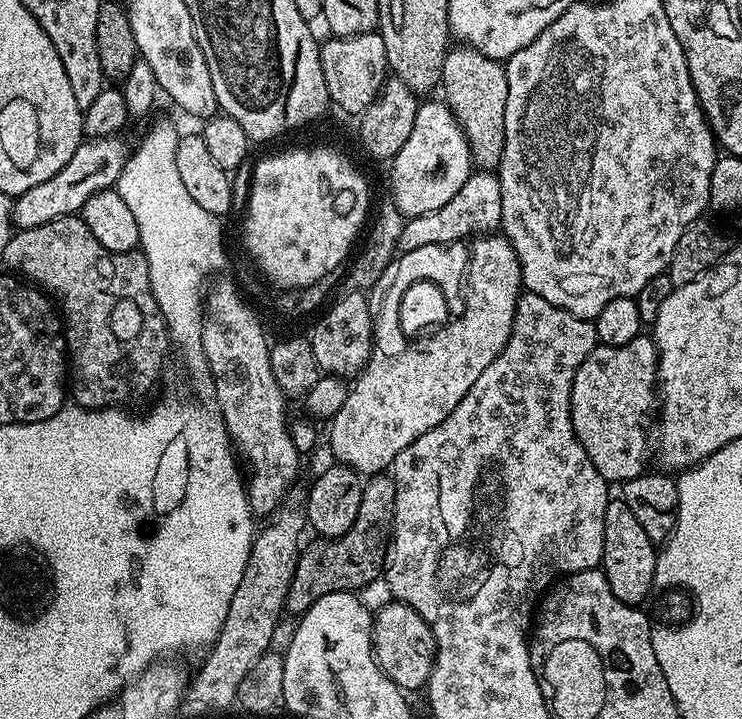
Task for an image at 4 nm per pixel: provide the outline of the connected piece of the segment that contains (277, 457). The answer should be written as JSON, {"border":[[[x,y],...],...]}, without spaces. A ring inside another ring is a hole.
{"border":[[[213,279],[206,288],[204,330],[202,332],[202,348],[206,354],[210,381],[212,380],[213,386],[216,387],[214,404],[224,420],[231,447],[246,469],[249,509],[253,517],[268,518],[287,501],[284,499],[287,498],[288,491],[291,490],[292,483],[295,482],[296,475],[300,472],[302,453],[294,446],[288,433],[290,415],[288,416],[287,410],[284,409],[284,403],[286,403],[284,391],[278,386],[274,378],[274,370],[270,366],[270,354],[272,353],[270,339],[268,340],[267,334],[264,333],[264,328],[260,325],[255,310],[244,301],[243,294],[236,289],[235,282],[215,280]]]}

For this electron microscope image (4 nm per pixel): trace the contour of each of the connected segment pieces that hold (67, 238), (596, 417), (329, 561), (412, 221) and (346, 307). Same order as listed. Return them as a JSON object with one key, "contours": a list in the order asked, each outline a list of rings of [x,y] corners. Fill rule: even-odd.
{"contours":[[[[79,215],[63,216],[54,222],[46,222],[42,226],[33,228],[21,228],[13,231],[9,239],[3,263],[9,264],[13,273],[27,278],[33,285],[39,286],[45,293],[53,294],[56,292],[55,299],[58,301],[59,311],[62,313],[62,323],[65,327],[64,339],[66,341],[66,351],[70,361],[70,396],[72,396],[77,405],[81,408],[115,408],[117,406],[128,406],[131,400],[140,400],[152,388],[152,383],[160,376],[160,371],[164,368],[164,351],[170,348],[170,337],[168,335],[168,323],[160,312],[158,302],[152,293],[152,287],[148,281],[148,259],[144,257],[143,251],[134,252],[111,252],[106,250],[94,238],[94,234]]],[[[651,335],[635,336],[617,348],[600,344],[578,366],[574,374],[574,386],[570,394],[570,414],[574,434],[578,442],[582,442],[582,450],[594,462],[594,470],[602,474],[609,482],[623,482],[630,478],[645,475],[644,463],[648,460],[648,440],[650,444],[650,428],[648,432],[648,411],[655,409],[658,404],[658,381],[656,379],[656,344]]],[[[384,474],[371,477],[362,494],[358,518],[352,529],[345,536],[313,539],[313,544],[301,551],[290,582],[287,611],[303,614],[307,608],[314,606],[314,602],[318,602],[318,598],[322,598],[322,594],[359,593],[381,579],[382,552],[376,549],[376,543],[380,540],[380,531],[391,525],[395,511],[396,487],[390,483],[389,477]]],[[[476,170],[469,175],[468,181],[442,206],[442,210],[430,210],[430,214],[414,216],[404,221],[399,251],[401,253],[417,250],[420,246],[453,244],[467,241],[467,236],[476,236],[479,232],[492,232],[500,228],[502,218],[502,186],[499,175],[492,170]]],[[[354,292],[341,295],[340,300],[333,299],[327,305],[328,313],[313,326],[310,339],[314,358],[318,362],[321,373],[352,378],[363,372],[364,365],[372,359],[374,355],[372,339],[374,308],[372,304],[368,305],[366,297],[368,296],[364,292]]]]}

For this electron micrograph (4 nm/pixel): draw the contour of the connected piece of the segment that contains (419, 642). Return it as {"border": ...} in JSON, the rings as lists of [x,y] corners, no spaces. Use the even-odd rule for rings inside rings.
{"border":[[[397,600],[381,605],[373,615],[372,646],[376,661],[383,672],[401,691],[423,689],[432,673],[436,654],[436,639],[432,626],[409,604]]]}

